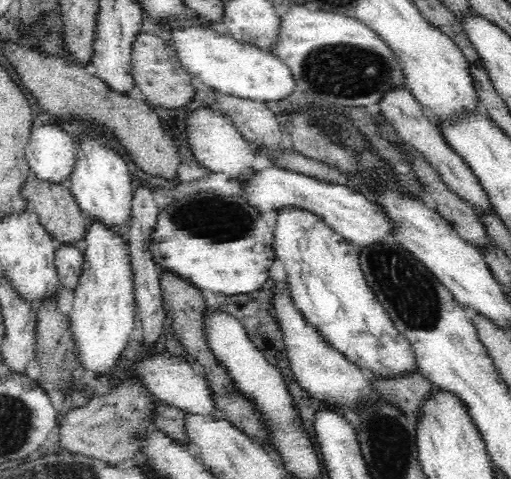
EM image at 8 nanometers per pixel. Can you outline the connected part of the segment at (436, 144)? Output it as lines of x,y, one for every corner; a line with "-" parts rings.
406,87
394,88
393,91
385,93
385,96
379,101
377,107
387,121
393,125
398,137
408,145
416,148
425,160
434,168
434,172
440,176
444,185
460,196
464,201
474,206
479,213
486,216
493,216
494,206
483,188
482,183
476,178
473,169
464,161
464,158
455,149
450,147
445,140
439,125
438,118
432,116
414,97
414,94

